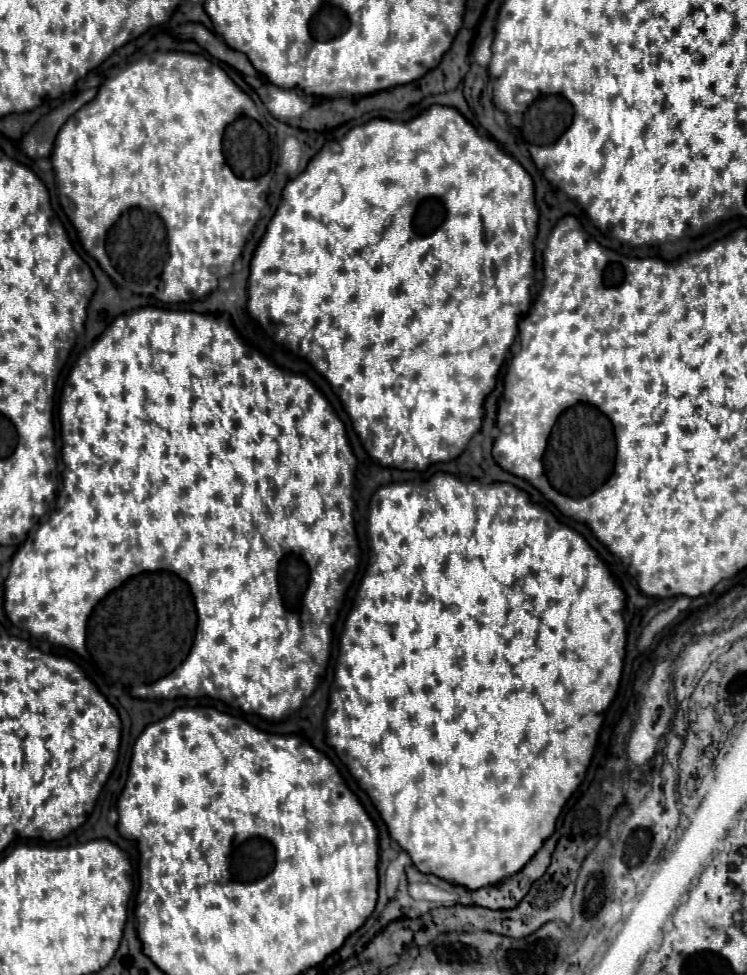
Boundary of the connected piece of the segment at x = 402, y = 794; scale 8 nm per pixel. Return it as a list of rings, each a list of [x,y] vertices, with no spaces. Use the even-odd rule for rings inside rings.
[[[435,473],[431,481],[423,485],[395,483],[381,487],[375,493],[369,511],[369,545],[363,541],[359,545],[359,567],[337,613],[348,617],[340,641],[340,655],[343,656],[339,656],[335,673],[339,685],[337,691],[341,695],[331,695],[327,711],[327,743],[339,753],[341,763],[381,813],[389,837],[411,857],[421,873],[437,875],[447,883],[463,885],[473,891],[499,885],[513,877],[543,847],[545,839],[555,829],[555,821],[565,801],[587,773],[599,727],[619,687],[625,657],[623,605],[623,591],[615,585],[605,563],[589,543],[567,525],[561,525],[545,507],[533,505],[523,491],[509,483],[465,483],[449,473]],[[553,577],[555,615],[541,615],[547,611],[547,605],[543,603],[549,599]]]

